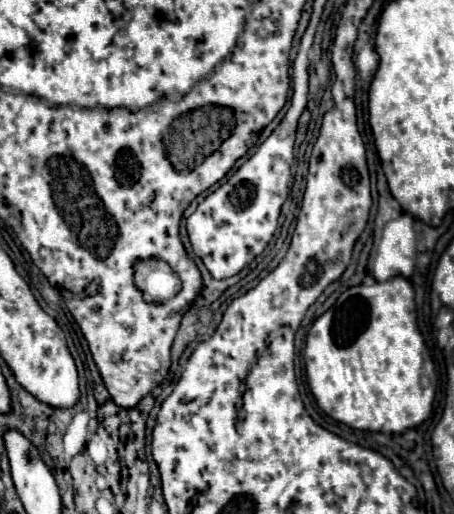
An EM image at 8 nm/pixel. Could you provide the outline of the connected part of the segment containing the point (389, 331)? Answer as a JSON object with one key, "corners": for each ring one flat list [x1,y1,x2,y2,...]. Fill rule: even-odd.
{"corners":[[404,276,344,290,336,304,314,320,306,336,303,356,308,386,318,406,328,416,350,428,400,434,432,416,436,391,435,365,427,362,430,352,416,326,414,288]]}

